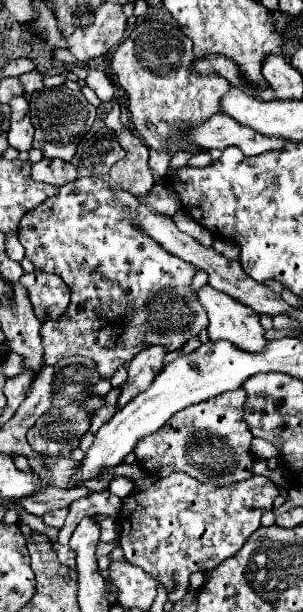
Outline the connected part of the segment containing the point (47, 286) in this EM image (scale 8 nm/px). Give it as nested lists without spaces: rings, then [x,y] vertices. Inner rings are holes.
[[[34,270],[32,274],[24,274],[18,282],[28,292],[32,310],[40,322],[58,320],[66,312],[70,302],[70,288],[60,276]]]

